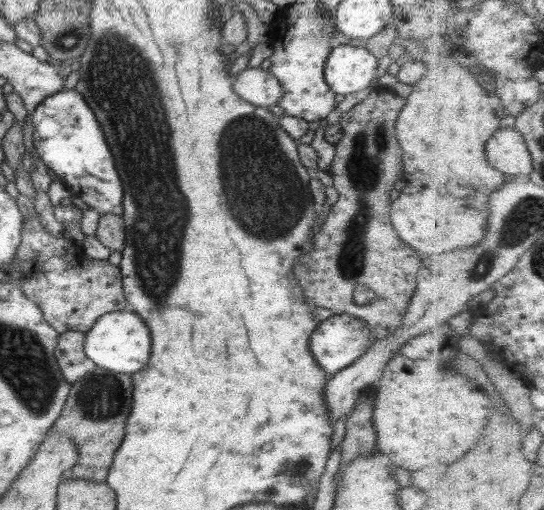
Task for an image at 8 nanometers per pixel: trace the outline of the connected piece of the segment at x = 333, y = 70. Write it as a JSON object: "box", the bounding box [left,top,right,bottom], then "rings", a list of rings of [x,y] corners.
{"box":[323,44,377,94],"rings":[[[335,44],[325,59],[323,78],[334,94],[351,94],[370,84],[377,60],[365,48]]]}

